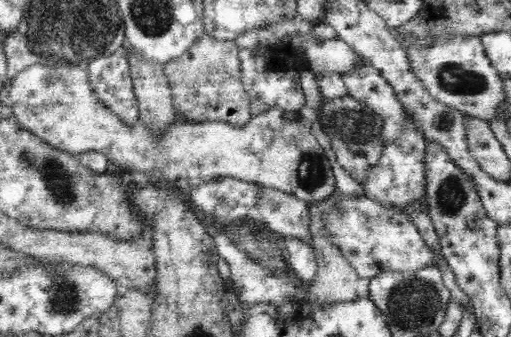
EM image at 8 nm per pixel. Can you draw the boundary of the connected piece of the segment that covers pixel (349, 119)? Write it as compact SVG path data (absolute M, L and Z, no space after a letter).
M348 94L333 99L330 103L327 101L328 99L324 98L322 105L319 105L322 113L318 116L322 117L320 121L324 125L322 130L327 134L336 132L352 152L362 155L370 166L378 165L378 161L382 159L382 153L386 149L382 142L382 119L380 116L376 116L367 105L352 99Z

